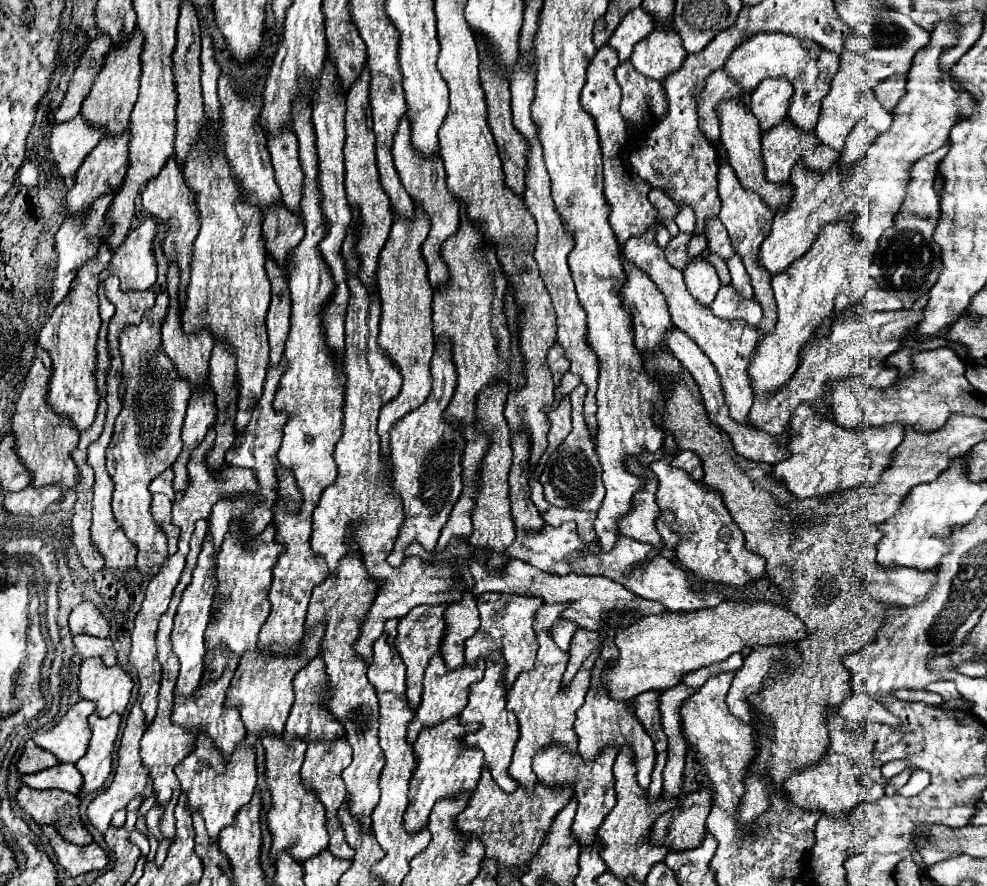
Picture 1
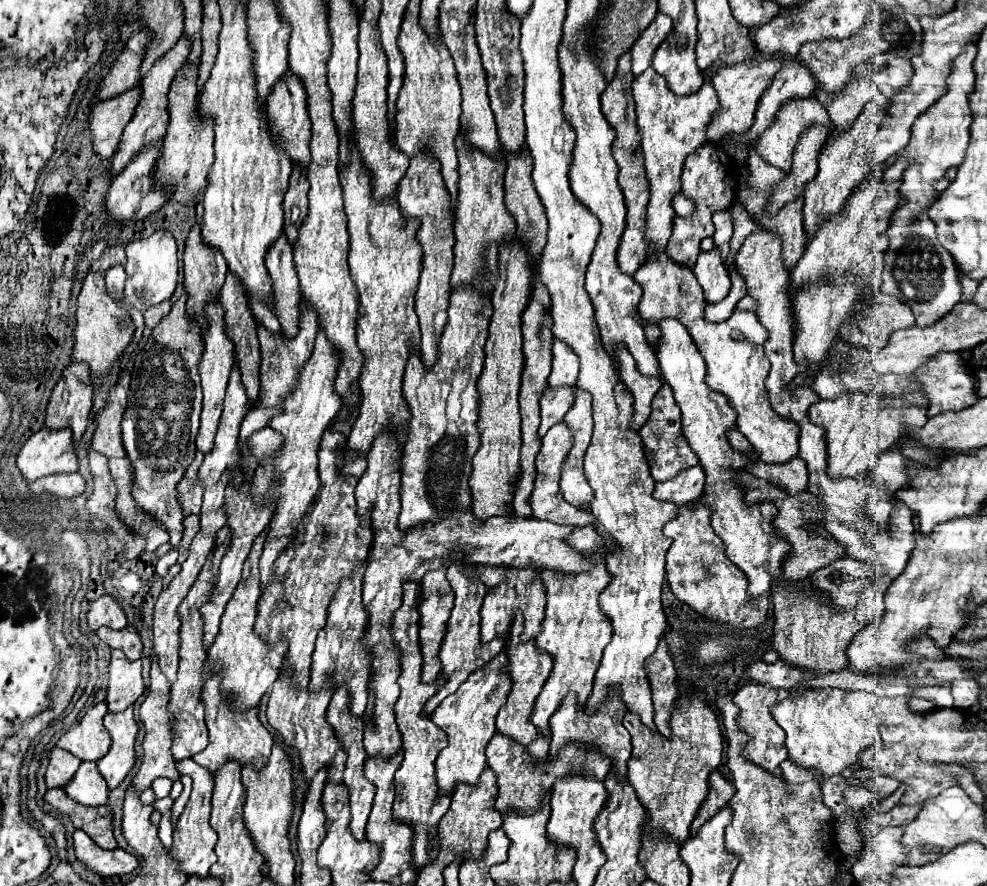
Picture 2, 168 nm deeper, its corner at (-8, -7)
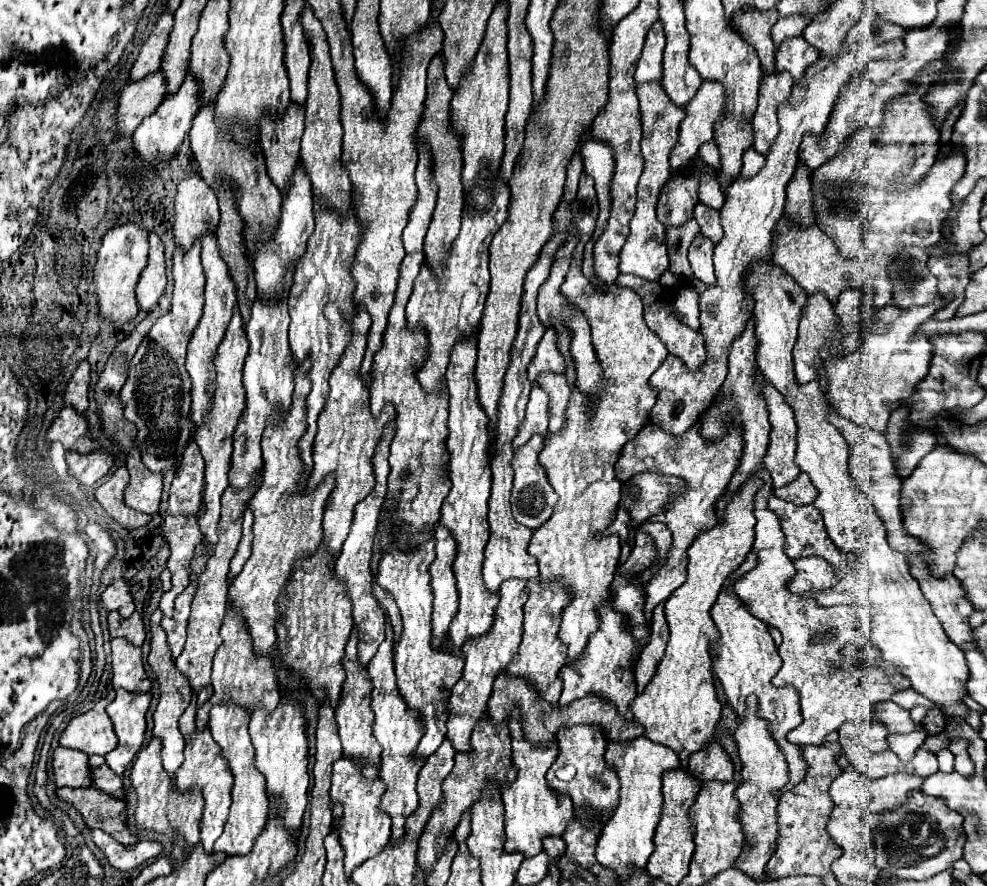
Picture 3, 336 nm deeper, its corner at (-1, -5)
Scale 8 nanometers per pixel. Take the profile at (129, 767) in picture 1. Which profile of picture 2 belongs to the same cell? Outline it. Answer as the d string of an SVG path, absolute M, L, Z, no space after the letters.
M152 661L152 671L150 671L150 689L146 693L146 699L142 701L140 705L140 721L146 729L146 735L144 735L144 741L142 741L142 751L144 751L144 757L142 757L142 765L138 769L138 773L134 775L130 787L136 791L136 793L142 793L146 789L150 789L152 781L156 777L168 777L168 779L178 779L180 773L172 761L172 753L170 753L170 745L172 745L172 727L170 727L170 717L168 717L168 711L166 711L166 705L168 705L168 699L170 699L170 683L166 681L166 677L160 673L156 661Z

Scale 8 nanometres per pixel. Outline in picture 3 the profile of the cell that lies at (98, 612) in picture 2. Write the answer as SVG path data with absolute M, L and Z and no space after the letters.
M119 577L115 579L101 595L101 603L107 611L119 611L123 617L129 617L135 611L133 595L129 591L129 583Z

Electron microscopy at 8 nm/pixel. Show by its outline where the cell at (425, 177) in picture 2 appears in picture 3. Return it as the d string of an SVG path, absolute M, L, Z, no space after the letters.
M433 57L429 63L429 73L427 73L427 99L425 99L425 109L421 123L417 127L417 145L427 143L433 153L435 161L435 177L439 183L439 199L435 207L435 215L431 219L429 231L425 235L425 257L431 267L431 271L441 277L441 269L449 257L449 247L455 241L459 227L461 227L461 213L465 207L465 195L463 195L463 181L461 181L461 151L457 151L457 143L461 139L453 139L449 135L449 99L453 97L453 89L447 85L445 79L445 63L441 59Z

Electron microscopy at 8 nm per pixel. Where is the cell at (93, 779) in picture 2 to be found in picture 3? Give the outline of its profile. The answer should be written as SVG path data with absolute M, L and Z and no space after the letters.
M101 755L89 757L89 767L93 773L93 787L97 787L113 797L125 797L123 777L113 773Z

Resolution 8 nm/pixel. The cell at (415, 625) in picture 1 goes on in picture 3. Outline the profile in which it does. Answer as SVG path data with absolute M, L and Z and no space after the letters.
M437 527L437 559L431 563L431 587L435 593L433 601L433 649L441 645L443 635L449 631L449 623L457 613L457 587L453 583L453 555L457 553L457 543L445 527Z

